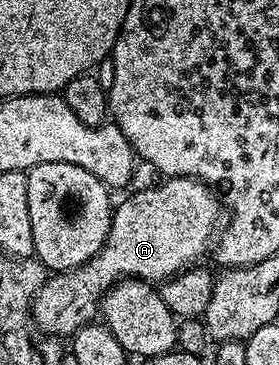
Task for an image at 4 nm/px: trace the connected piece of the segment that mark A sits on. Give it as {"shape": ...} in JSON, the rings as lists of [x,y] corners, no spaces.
{"shape":[[[172,176],[154,184],[151,188],[142,188],[131,194],[127,200],[117,201],[110,217],[110,233],[95,259],[73,268],[70,272],[47,275],[45,282],[34,296],[34,322],[39,332],[45,332],[50,338],[73,337],[84,325],[91,323],[99,315],[103,296],[123,278],[133,278],[147,282],[161,282],[177,276],[179,272],[197,265],[206,252],[210,239],[215,239],[218,224],[220,200],[210,185],[194,180],[191,176]]]}

